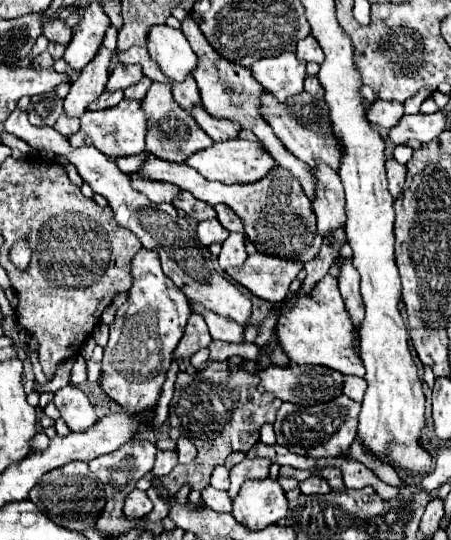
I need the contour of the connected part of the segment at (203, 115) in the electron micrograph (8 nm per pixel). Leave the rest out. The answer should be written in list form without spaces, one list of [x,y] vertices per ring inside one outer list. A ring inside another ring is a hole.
[[[196,103],[192,107],[192,117],[196,117],[196,123],[214,139],[214,141],[226,141],[226,139],[236,139],[238,137],[238,125],[234,125],[232,121],[218,121],[216,117],[210,117],[202,103]]]

